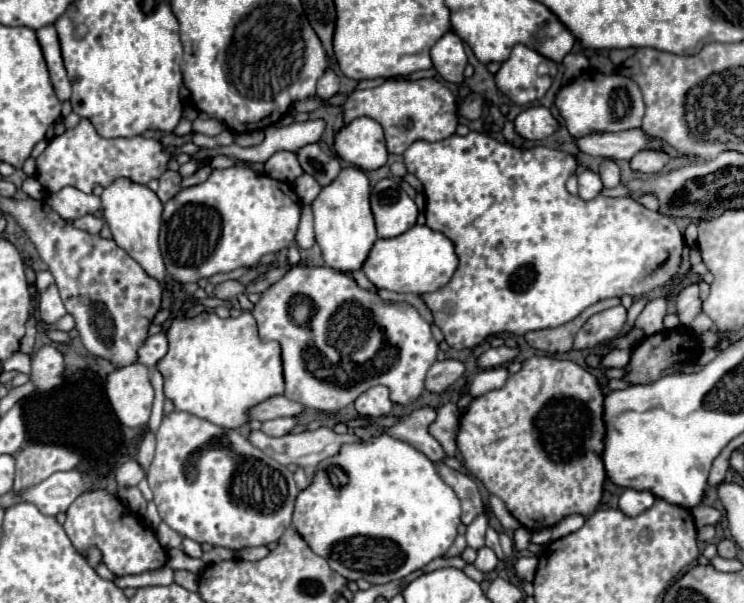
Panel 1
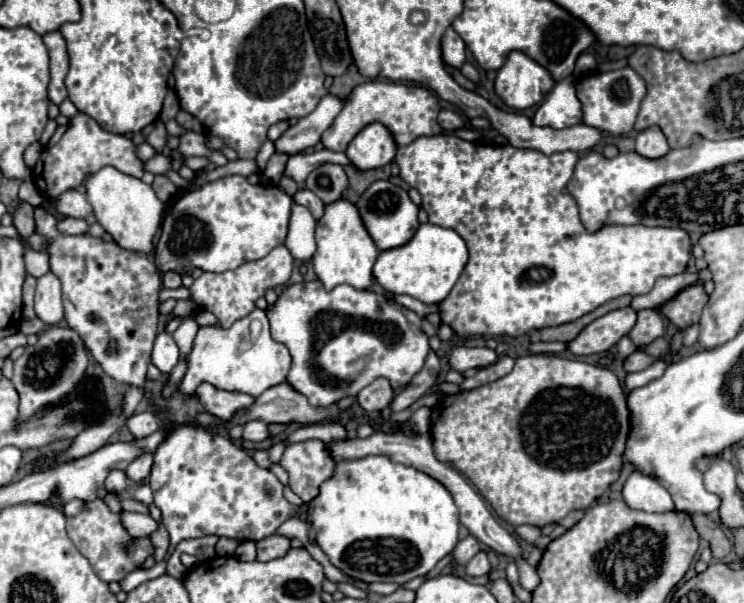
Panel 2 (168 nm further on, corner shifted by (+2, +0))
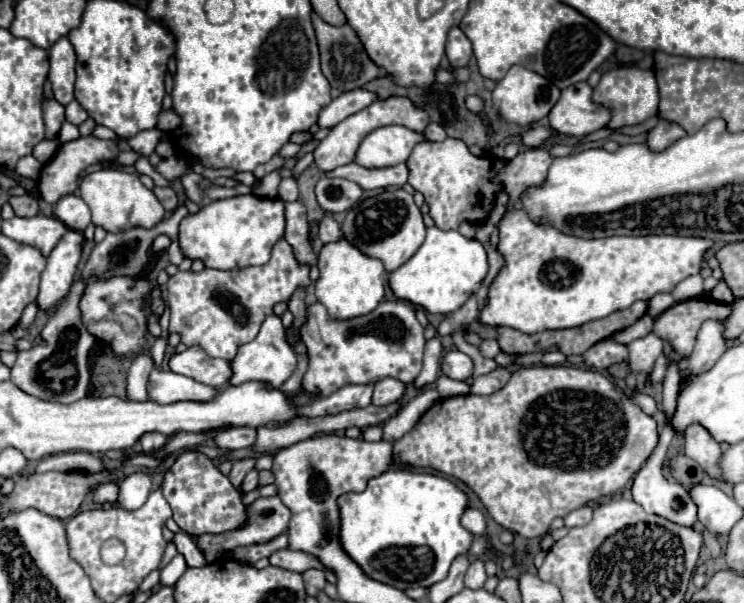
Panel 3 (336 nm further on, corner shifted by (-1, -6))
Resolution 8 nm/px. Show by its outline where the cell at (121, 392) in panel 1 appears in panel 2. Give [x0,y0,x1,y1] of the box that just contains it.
[125,412,159,438]

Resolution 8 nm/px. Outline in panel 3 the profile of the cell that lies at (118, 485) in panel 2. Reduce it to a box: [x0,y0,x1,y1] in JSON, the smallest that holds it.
[94,482,118,504]

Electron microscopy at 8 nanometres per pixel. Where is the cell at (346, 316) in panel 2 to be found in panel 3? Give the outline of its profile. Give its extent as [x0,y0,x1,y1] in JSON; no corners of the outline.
[300,302,424,396]

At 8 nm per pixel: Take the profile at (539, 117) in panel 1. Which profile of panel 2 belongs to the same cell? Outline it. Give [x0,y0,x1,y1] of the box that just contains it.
[531,76,581,130]

